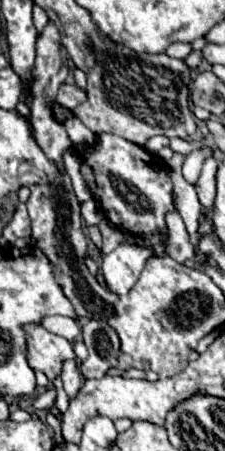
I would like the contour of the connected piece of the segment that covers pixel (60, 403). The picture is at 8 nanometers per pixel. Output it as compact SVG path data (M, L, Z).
M59 376L53 380L53 384L55 384L55 388L57 388L57 408L59 408L61 414L63 414L63 412L67 410L69 398L67 398L67 394L65 394L65 390L63 390L63 384L61 384L61 378L59 378Z

